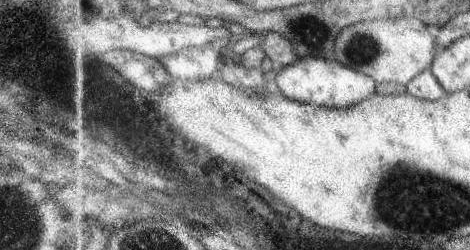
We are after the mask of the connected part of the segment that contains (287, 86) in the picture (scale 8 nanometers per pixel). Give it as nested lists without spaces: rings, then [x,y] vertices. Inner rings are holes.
[[[317,56],[299,57],[293,64],[280,69],[275,81],[281,93],[289,99],[337,109],[355,105],[378,91],[378,83],[371,76],[355,71],[351,67],[345,67],[342,63],[337,63],[336,59]]]

